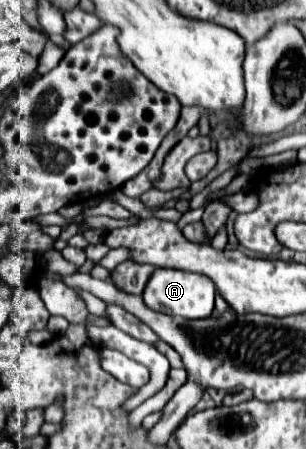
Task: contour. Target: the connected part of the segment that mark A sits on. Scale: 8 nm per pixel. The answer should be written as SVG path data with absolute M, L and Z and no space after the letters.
M155 269L149 277L143 301L161 313L173 313L181 315L185 319L205 319L213 313L213 301L215 301L215 285L205 275L195 275L189 271L177 271L177 269Z

